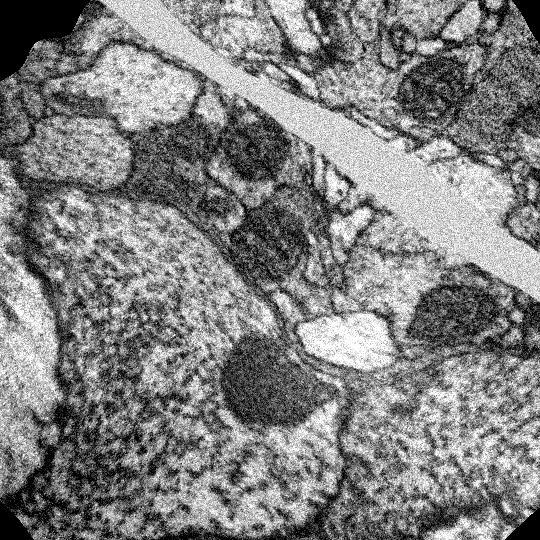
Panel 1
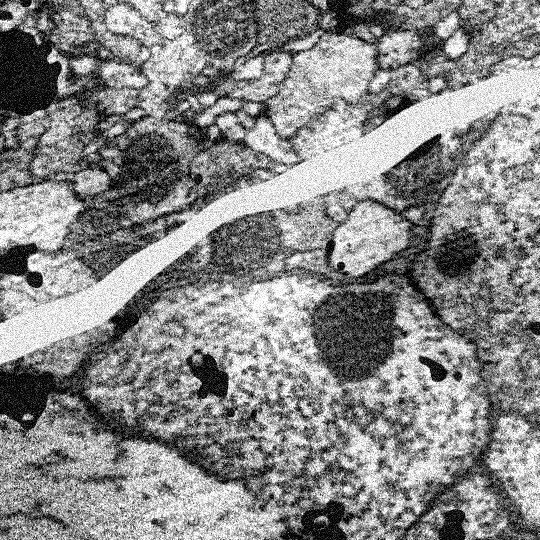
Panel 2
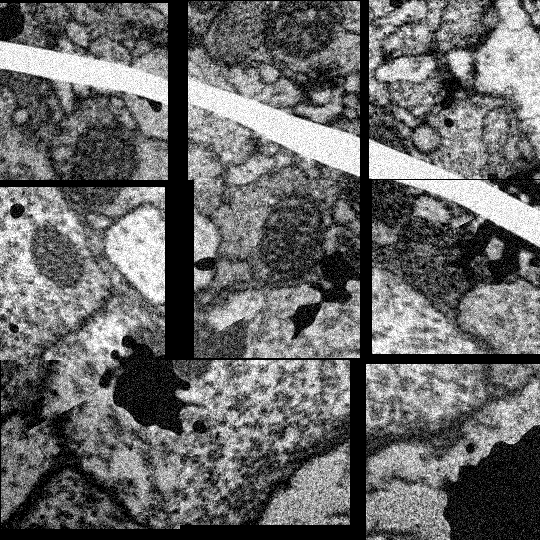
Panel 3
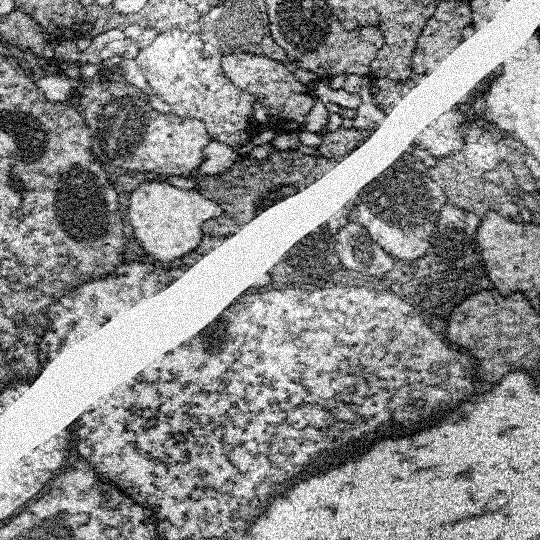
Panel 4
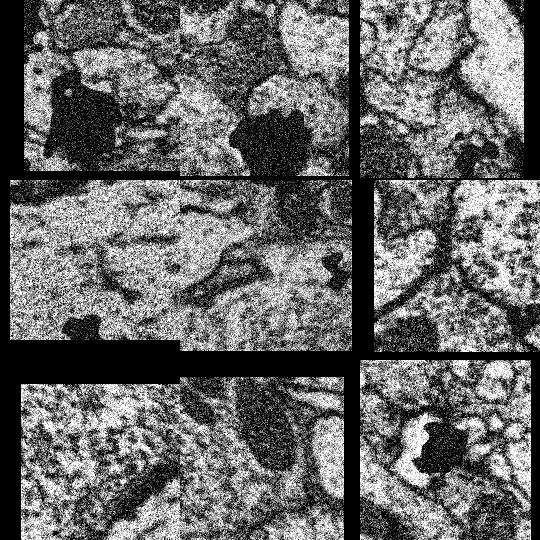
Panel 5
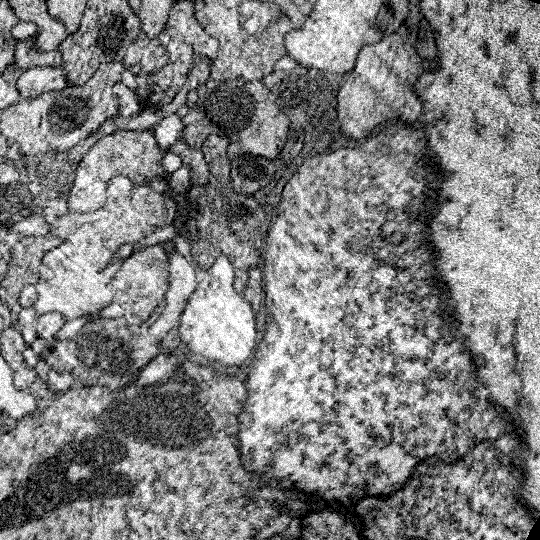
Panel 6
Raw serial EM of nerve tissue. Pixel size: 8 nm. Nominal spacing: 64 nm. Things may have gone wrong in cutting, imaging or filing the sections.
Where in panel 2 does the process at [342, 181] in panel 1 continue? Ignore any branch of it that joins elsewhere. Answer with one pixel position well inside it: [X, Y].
[229, 125]

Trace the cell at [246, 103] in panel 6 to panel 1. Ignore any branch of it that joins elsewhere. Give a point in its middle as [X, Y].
[256, 156]

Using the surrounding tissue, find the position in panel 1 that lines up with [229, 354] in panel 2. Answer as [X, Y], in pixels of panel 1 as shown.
[175, 290]

